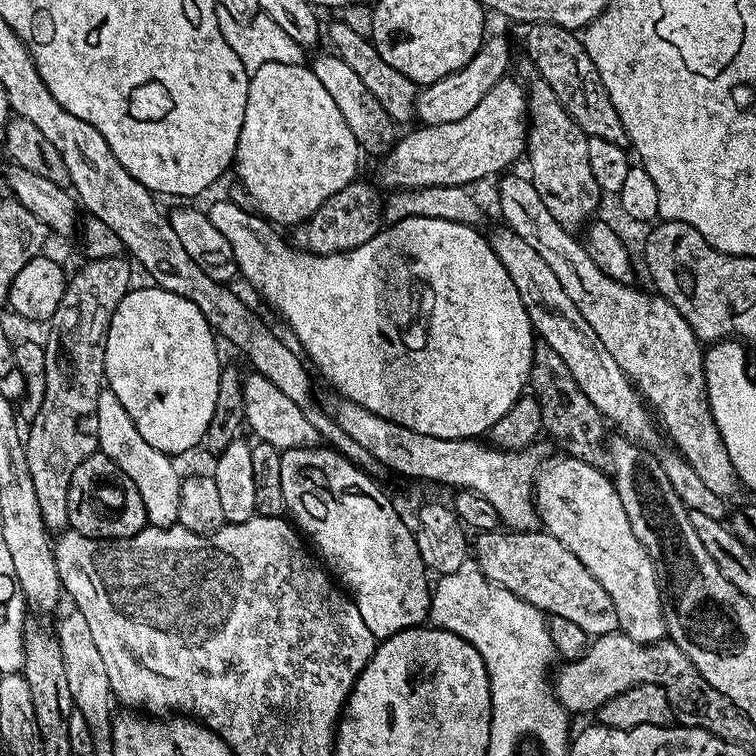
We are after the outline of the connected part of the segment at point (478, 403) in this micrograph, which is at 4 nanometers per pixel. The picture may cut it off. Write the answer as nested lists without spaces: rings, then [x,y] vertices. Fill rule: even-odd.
[[[227,198],[216,200],[212,205],[206,208],[210,222],[214,222],[214,226],[223,236],[226,237],[226,242],[230,242],[230,250],[232,251],[232,259],[236,261],[236,271],[241,277],[245,276],[248,279],[248,284],[289,324],[290,327],[296,331],[295,343],[306,353],[308,351],[307,359],[313,360],[316,363],[316,368],[333,384],[334,387],[340,391],[339,395],[343,399],[354,402],[358,406],[366,406],[366,410],[370,410],[370,414],[378,414],[382,418],[386,418],[390,422],[398,422],[402,426],[406,426],[406,430],[418,430],[422,434],[426,434],[430,438],[446,438],[447,440],[471,440],[473,438],[483,437],[494,426],[494,422],[498,422],[502,418],[502,414],[506,414],[506,410],[513,408],[519,402],[521,396],[525,395],[526,389],[530,384],[530,377],[532,375],[532,355],[534,354],[534,346],[538,342],[538,337],[532,329],[530,316],[526,312],[526,308],[522,304],[519,297],[518,289],[514,286],[513,279],[507,273],[502,262],[498,262],[498,254],[494,254],[494,250],[489,246],[490,240],[487,235],[480,236],[480,228],[471,224],[459,224],[458,222],[446,222],[446,218],[406,218],[400,220],[396,224],[387,225],[374,238],[370,238],[370,242],[366,242],[362,246],[358,246],[349,252],[339,252],[338,254],[330,254],[329,256],[315,256],[313,252],[305,250],[303,247],[291,248],[284,240],[276,240],[276,236],[270,229],[269,221],[265,220],[263,216],[257,214],[255,211],[249,210],[247,207],[241,207]]]

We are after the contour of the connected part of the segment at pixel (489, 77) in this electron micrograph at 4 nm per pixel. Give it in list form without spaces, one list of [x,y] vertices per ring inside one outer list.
[[[489,35],[484,44],[480,47],[480,52],[462,66],[454,74],[442,78],[433,84],[425,84],[417,91],[415,95],[415,119],[421,125],[445,124],[446,122],[458,122],[458,118],[466,118],[482,98],[500,80],[509,75],[508,59],[512,52],[508,49],[508,40],[504,36]]]

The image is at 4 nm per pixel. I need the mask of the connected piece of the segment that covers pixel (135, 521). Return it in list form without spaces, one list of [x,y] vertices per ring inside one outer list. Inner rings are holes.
[[[99,450],[87,456],[82,466],[74,470],[74,478],[70,478],[66,506],[68,528],[99,540],[121,540],[138,534],[148,524],[146,506],[142,506],[142,496],[138,494],[138,488]]]

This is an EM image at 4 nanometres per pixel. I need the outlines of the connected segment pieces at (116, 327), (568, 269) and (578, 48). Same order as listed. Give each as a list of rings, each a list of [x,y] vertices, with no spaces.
[[[136,286],[127,292],[122,302],[118,302],[114,318],[110,318],[104,355],[104,379],[110,391],[118,394],[118,402],[126,406],[126,414],[130,414],[134,426],[138,426],[138,434],[142,434],[142,438],[146,438],[154,450],[176,458],[179,452],[188,452],[195,444],[197,447],[203,441],[206,426],[210,426],[222,367],[220,352],[216,349],[218,336],[192,300],[170,294],[170,290],[147,287]]]
[[[512,174],[499,177],[498,186],[503,223],[550,266],[567,296],[590,322],[591,329],[598,334],[603,345],[610,350],[611,357],[618,362],[654,413],[667,439],[702,478],[703,485],[720,496],[731,497],[731,492],[738,488],[738,477],[708,405],[708,387],[704,377],[705,349],[696,339],[686,318],[682,318],[682,314],[678,314],[678,310],[663,296],[651,291],[639,292],[631,288],[631,283],[602,274],[590,258],[587,247],[581,241],[579,244],[572,237],[575,235],[563,228],[550,210],[546,210],[531,179],[527,175],[508,175]]]
[[[534,24],[527,29],[527,59],[540,71],[540,77],[558,94],[558,102],[578,122],[578,126],[588,137],[606,138],[606,142],[628,144],[628,132],[622,126],[622,118],[618,118],[618,110],[614,110],[614,102],[610,102],[610,94],[606,94],[606,86],[602,86],[602,78],[590,62],[590,54],[586,54],[583,39],[573,29],[563,28],[557,24]]]

